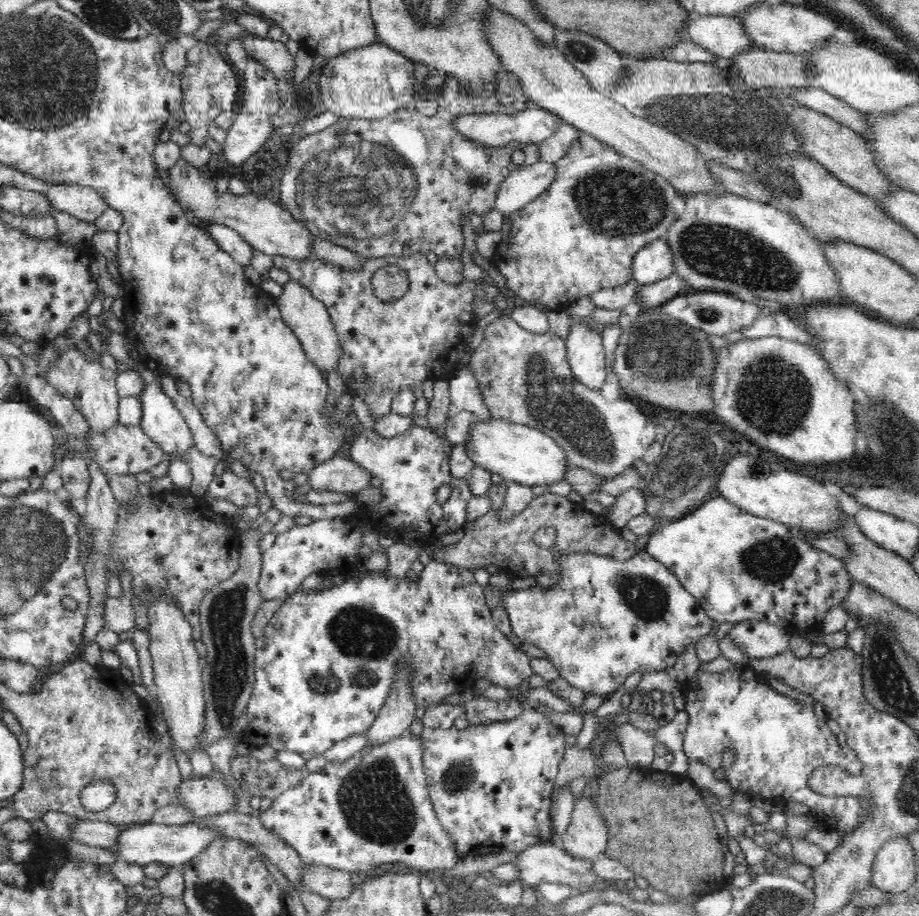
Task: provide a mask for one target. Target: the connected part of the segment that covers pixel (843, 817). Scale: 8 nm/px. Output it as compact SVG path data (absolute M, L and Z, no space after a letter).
M739 663L722 672L698 671L686 680L688 688L684 692L684 711L688 713L688 726L683 737L685 754L690 760L703 761L712 771L716 771L723 768L722 752L728 748L734 750L736 759L732 767L726 770L724 778L734 791L740 790L752 800L770 800L783 807L791 801L810 806L810 810L816 810L818 816L827 816L828 820L833 820L830 822L832 830L837 832L840 841L844 840L844 837L861 824L861 818L866 814L862 798L818 795L806 782L810 774L822 764L841 766L854 776L860 775L863 772L861 760L858 760L853 751L845 751L837 745L836 735L828 728L826 720L820 720L812 705L776 691L768 683L760 680L760 676L747 663Z

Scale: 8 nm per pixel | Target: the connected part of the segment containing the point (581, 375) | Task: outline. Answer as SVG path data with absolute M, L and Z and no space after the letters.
M578 324L572 328L567 340L567 359L576 379L589 389L602 390L606 380L602 334Z

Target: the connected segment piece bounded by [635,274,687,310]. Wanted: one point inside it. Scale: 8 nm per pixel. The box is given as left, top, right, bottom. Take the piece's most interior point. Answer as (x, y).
(649, 296)

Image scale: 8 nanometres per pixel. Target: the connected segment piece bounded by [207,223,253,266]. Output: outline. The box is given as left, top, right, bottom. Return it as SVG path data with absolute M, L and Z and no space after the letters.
M214 223L207 224L208 232L215 239L219 247L223 249L236 263L250 265L253 257L253 248L234 229Z

